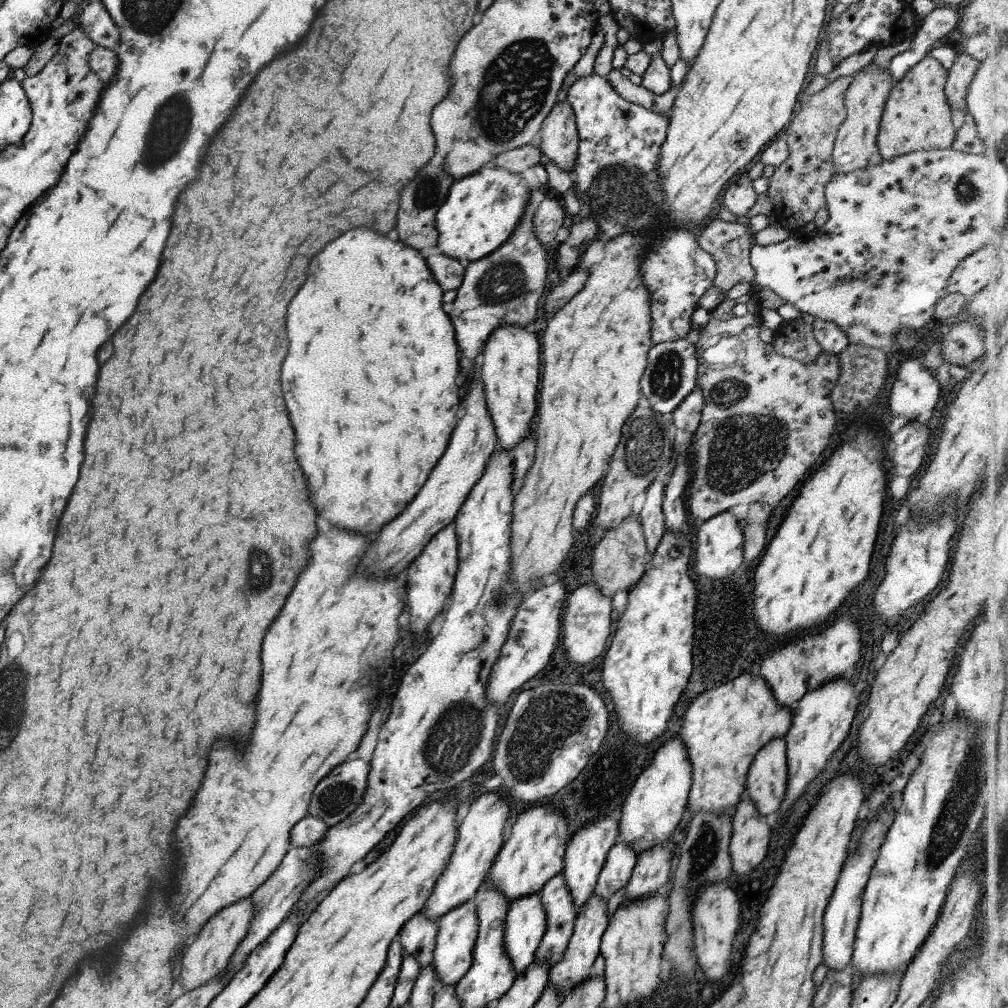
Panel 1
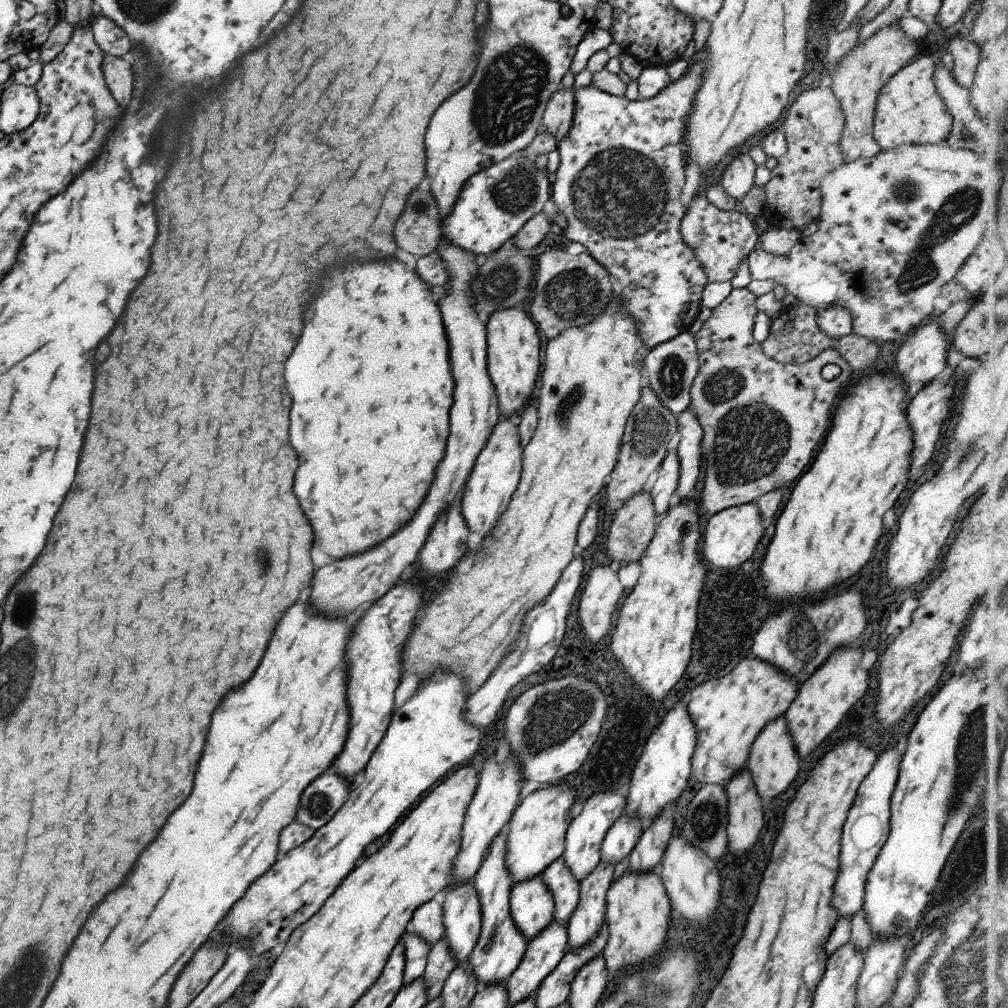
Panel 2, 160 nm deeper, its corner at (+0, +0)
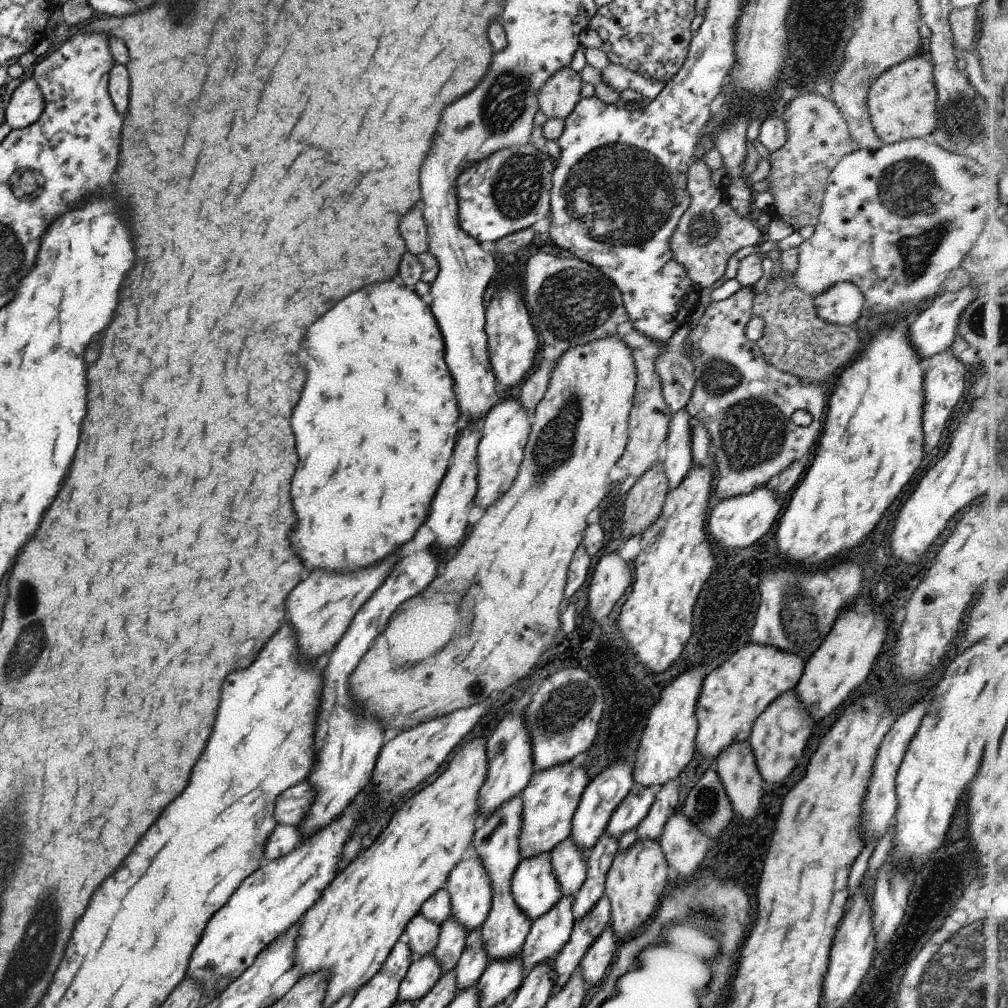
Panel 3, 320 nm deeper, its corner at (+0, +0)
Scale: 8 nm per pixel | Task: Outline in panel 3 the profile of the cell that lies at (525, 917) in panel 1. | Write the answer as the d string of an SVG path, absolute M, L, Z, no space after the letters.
M550 853L521 859L512 874L510 889L515 904L530 920L547 912L562 895L550 863Z

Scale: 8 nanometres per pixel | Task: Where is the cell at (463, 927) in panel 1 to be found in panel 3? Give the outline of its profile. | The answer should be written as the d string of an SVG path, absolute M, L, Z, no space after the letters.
M477 857L460 860L445 882L450 898L450 914L468 932L480 928L490 909L490 880Z

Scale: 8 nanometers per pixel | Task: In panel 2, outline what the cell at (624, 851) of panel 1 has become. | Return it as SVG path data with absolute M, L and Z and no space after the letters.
M622 814L603 835L600 860L615 865L631 852L644 827L643 820Z

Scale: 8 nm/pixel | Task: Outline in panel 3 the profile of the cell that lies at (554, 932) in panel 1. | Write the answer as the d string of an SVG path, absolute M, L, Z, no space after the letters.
M571 837L558 842L549 853L560 893L573 896L585 878L586 853L572 843Z

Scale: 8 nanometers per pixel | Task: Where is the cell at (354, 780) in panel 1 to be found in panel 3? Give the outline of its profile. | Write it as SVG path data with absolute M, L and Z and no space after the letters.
M307 782L287 788L275 798L275 812L273 812L275 822L297 826L302 821L314 796L315 792L307 788Z

